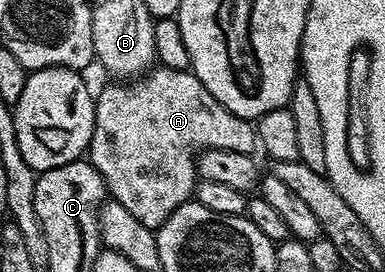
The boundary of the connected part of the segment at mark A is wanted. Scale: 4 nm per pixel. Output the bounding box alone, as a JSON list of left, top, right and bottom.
[87,67,258,230]

